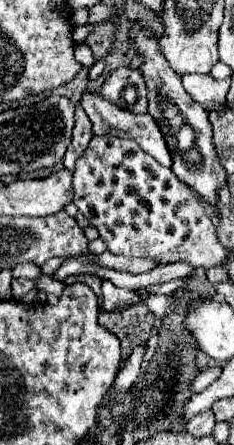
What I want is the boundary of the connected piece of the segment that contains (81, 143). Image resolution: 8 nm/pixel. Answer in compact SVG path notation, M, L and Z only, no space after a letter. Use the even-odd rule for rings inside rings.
M76 103L76 125L72 129L72 143L64 155L64 167L74 171L74 163L80 157L80 153L86 149L88 141L92 139L92 125L90 119L84 115L84 109L80 103Z

